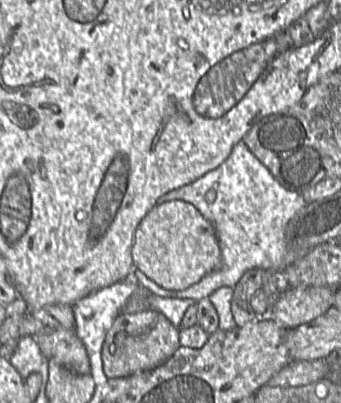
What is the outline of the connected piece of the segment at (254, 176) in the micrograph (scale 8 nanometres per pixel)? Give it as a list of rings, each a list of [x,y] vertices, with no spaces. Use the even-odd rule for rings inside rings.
[[[243,140],[232,149],[229,157],[217,168],[197,180],[174,189],[157,200],[162,204],[171,200],[191,203],[211,222],[221,248],[220,267],[198,283],[184,289],[183,299],[164,298],[154,294],[148,297],[148,306],[161,312],[177,328],[181,328],[186,310],[221,287],[234,288],[250,269],[283,272],[297,261],[298,254],[291,251],[286,241],[289,221],[307,203],[301,193],[284,188],[270,171],[254,156]]]

